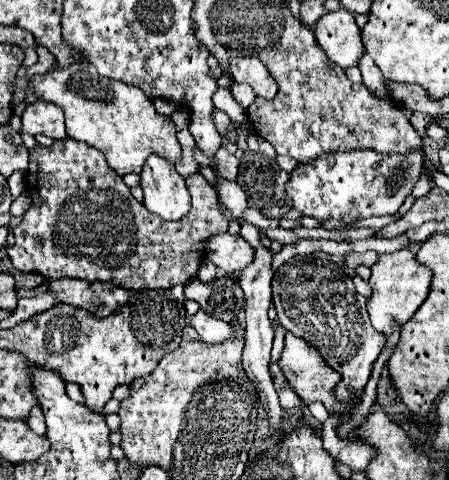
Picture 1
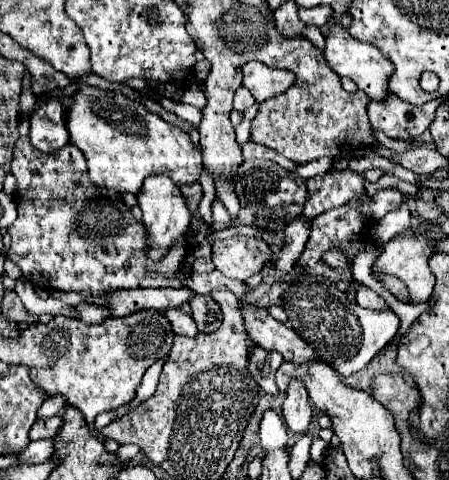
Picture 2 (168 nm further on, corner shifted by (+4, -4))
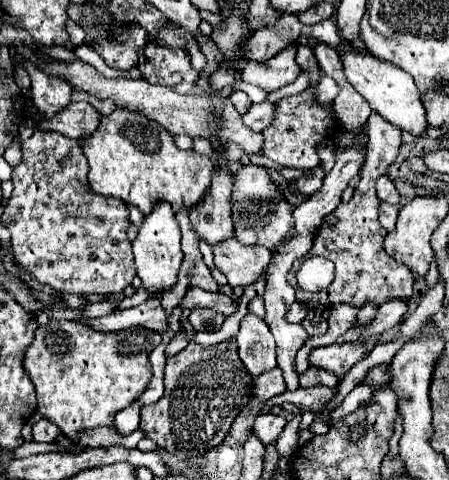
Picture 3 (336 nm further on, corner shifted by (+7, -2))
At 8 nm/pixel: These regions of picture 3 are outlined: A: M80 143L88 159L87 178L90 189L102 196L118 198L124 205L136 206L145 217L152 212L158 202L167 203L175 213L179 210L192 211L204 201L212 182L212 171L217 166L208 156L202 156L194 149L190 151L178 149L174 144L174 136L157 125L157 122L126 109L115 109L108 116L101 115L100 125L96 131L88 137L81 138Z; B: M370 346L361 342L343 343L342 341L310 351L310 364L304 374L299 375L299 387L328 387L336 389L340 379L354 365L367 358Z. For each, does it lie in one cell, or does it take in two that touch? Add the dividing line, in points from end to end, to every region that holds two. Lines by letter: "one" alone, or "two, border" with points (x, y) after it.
A: one
B: two, border (310, 364), (312, 363), (319, 368), (327, 369), (341, 378)

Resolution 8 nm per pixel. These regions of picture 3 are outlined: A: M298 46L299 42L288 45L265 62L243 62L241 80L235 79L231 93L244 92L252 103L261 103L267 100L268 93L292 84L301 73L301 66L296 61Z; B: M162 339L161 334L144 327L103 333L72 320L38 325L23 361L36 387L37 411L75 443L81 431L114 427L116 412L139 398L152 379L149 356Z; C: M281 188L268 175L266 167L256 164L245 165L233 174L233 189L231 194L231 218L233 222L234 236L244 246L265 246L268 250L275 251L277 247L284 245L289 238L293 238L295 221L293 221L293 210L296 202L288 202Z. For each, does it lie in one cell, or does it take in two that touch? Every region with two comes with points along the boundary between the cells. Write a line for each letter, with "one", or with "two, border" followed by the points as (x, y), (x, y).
A: two, border (241, 78), (243, 81), (256, 84), (269, 92)
B: one
C: one

